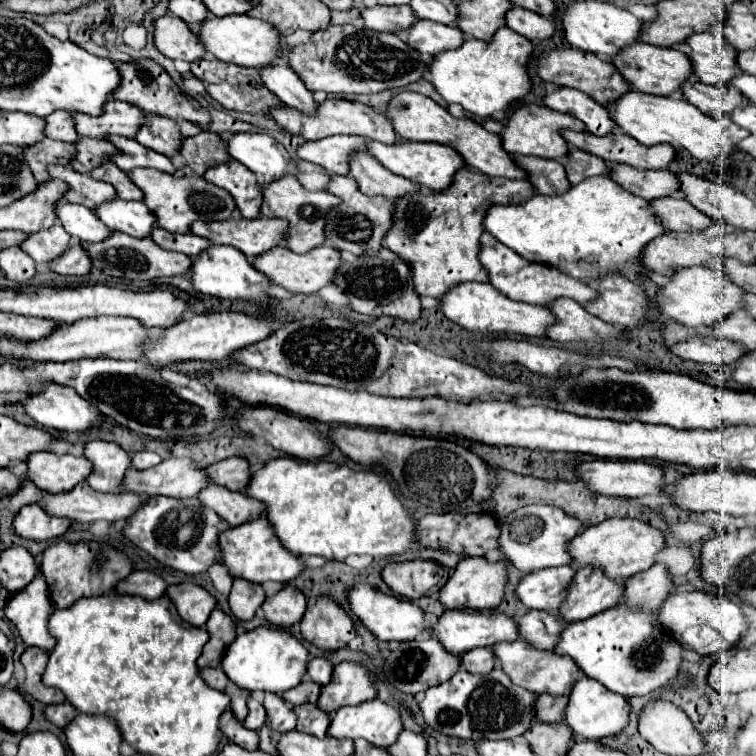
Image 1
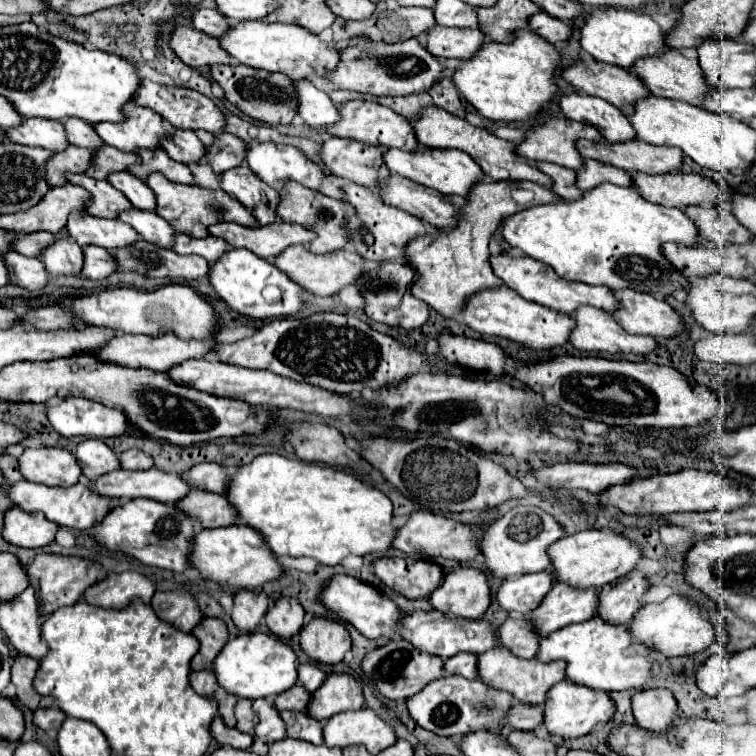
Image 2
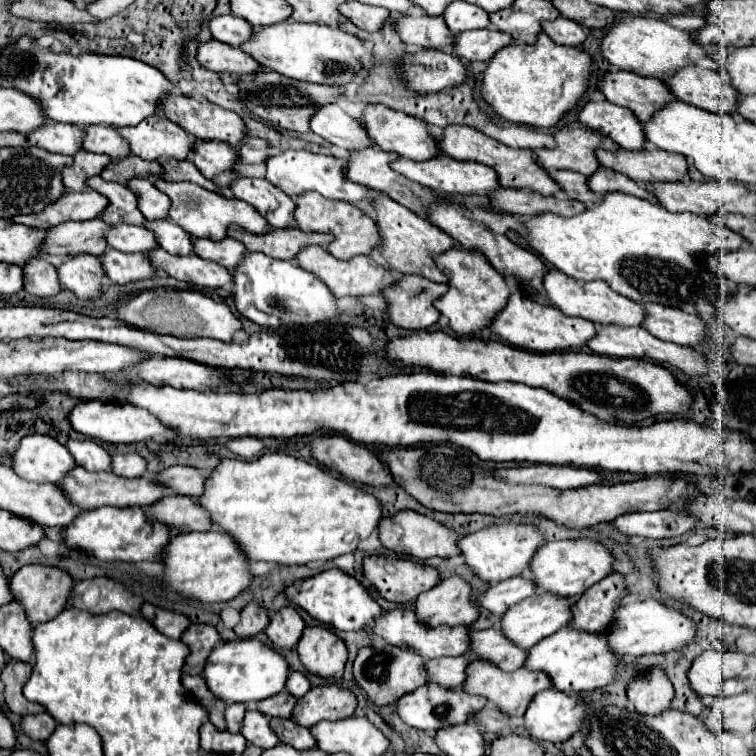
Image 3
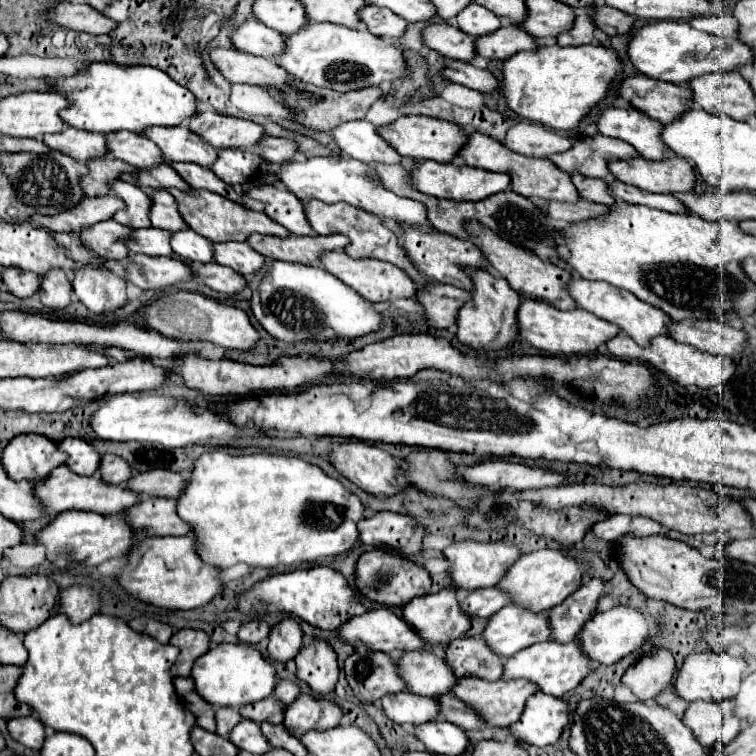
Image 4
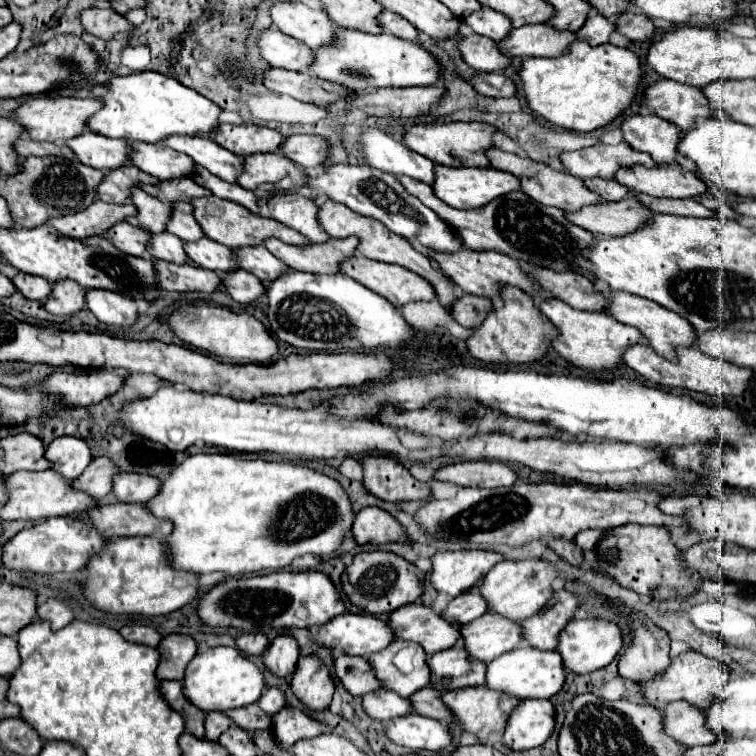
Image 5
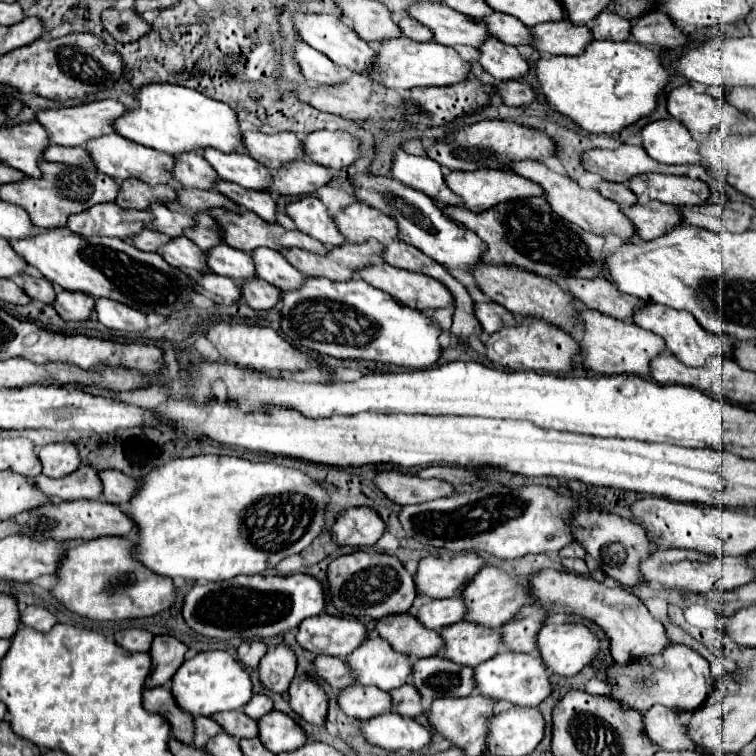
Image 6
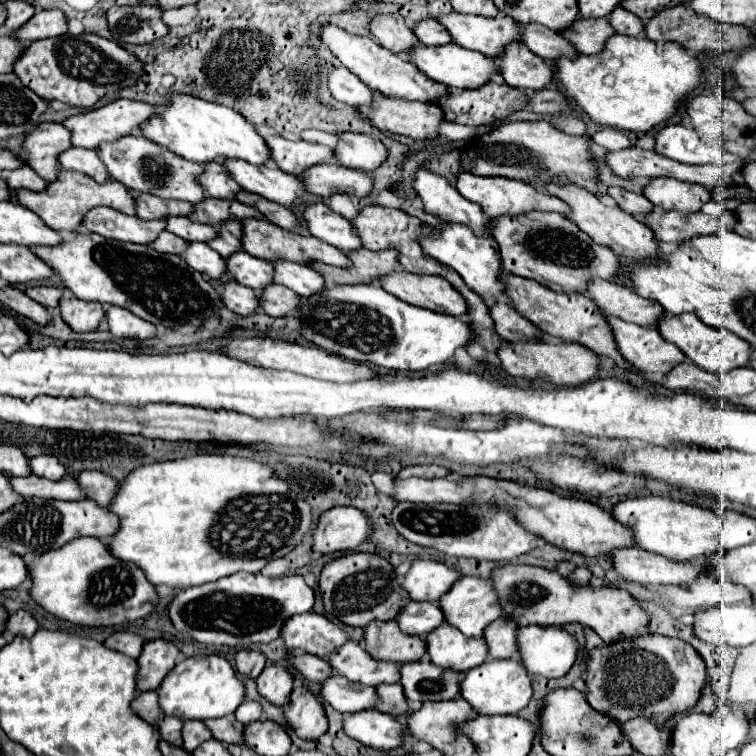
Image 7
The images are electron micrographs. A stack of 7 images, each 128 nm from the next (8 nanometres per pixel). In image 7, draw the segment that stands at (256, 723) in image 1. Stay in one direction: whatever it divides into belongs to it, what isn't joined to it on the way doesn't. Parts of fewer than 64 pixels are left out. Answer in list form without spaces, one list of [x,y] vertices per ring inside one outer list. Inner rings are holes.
[[[186,720],[182,736],[184,736],[184,750],[194,752],[202,742],[212,738],[212,732],[200,720]]]

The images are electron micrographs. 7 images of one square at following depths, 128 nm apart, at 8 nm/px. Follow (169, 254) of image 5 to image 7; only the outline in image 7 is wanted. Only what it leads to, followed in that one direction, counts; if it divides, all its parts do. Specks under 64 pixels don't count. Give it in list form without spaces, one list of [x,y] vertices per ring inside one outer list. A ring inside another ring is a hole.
[[[190,242],[182,258],[190,268],[210,276],[212,280],[218,280],[226,272],[224,258],[220,258],[218,252],[212,252],[212,248],[208,248],[204,242]]]

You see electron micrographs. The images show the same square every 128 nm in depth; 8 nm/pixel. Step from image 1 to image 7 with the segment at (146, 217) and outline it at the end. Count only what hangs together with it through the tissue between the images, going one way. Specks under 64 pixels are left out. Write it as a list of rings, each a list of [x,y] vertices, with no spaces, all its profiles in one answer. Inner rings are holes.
[[[244,250],[234,252],[226,260],[226,268],[228,268],[228,274],[236,282],[240,282],[248,288],[254,288],[256,292],[260,292],[262,288],[272,284],[272,264],[266,260],[248,256],[248,252],[244,252]]]

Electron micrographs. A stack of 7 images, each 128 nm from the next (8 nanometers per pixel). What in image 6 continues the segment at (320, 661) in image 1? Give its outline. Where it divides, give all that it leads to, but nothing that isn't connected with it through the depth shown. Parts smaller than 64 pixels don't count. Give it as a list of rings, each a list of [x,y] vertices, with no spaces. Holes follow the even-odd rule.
[[[256,694],[256,696],[252,696],[252,700],[244,706],[244,712],[246,712],[248,716],[252,716],[254,720],[260,720],[264,714],[268,714],[268,712],[272,710],[272,706],[274,706],[272,698],[268,698],[266,694]]]

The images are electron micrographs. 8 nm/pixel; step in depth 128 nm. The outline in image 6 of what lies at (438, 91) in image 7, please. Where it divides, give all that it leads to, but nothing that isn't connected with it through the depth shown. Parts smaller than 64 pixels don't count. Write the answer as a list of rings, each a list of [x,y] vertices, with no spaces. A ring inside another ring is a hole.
[[[294,10],[292,12],[292,22],[294,22],[294,28],[296,28],[298,36],[306,44],[310,44],[312,48],[326,54],[334,64],[340,64],[340,66],[344,66],[344,68],[348,68],[352,72],[364,72],[364,68],[368,68],[368,64],[372,60],[372,48],[368,46],[368,42],[358,38],[356,32],[352,28],[348,28],[338,16]]]

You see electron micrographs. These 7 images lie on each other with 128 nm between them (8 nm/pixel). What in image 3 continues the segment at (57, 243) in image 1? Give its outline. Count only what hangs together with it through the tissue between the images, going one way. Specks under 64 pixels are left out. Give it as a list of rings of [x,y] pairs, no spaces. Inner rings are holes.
[[[74,254],[58,268],[58,278],[64,288],[74,292],[82,300],[98,298],[104,282],[104,272],[100,268],[98,256],[92,254]]]

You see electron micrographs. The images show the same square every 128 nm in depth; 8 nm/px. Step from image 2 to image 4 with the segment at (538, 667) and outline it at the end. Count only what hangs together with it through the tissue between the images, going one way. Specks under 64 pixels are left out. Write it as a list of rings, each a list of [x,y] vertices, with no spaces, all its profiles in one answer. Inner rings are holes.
[[[464,676],[458,680],[456,684],[456,696],[460,700],[464,700],[466,704],[470,704],[476,712],[482,714],[482,718],[486,720],[486,724],[490,726],[510,726],[514,724],[520,716],[522,716],[522,710],[526,706],[526,700],[538,692],[538,686],[524,680],[524,678],[516,678],[516,680],[496,680],[496,682],[490,682],[490,680],[482,680],[482,678],[472,678],[472,676]]]

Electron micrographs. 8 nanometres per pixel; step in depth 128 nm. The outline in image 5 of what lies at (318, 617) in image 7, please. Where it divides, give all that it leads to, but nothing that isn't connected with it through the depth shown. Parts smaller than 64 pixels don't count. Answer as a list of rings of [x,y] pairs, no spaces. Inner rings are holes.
[[[342,614],[314,634],[318,644],[352,656],[372,656],[396,640],[388,622],[372,614]]]

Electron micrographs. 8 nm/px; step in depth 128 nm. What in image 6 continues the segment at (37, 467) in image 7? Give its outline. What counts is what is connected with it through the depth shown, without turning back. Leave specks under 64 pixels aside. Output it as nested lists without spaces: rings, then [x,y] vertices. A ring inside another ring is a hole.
[[[46,444],[38,456],[42,460],[42,474],[50,478],[68,476],[82,464],[78,448],[72,444]]]

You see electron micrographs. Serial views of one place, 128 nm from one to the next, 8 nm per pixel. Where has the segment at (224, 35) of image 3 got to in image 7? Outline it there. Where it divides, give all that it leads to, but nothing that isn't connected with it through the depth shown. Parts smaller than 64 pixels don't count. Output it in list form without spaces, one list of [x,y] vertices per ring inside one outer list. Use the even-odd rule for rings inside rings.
[[[332,64],[326,76],[328,90],[340,102],[362,108],[372,102],[372,90],[354,74],[350,74],[342,64]]]

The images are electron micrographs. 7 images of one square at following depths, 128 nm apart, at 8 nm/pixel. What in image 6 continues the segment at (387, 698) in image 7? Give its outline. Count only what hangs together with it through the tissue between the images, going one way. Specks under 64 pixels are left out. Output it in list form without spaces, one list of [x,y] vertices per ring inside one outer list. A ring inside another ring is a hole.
[[[406,684],[404,688],[400,688],[396,692],[390,692],[390,694],[394,698],[394,710],[398,714],[410,716],[410,718],[426,714],[422,710],[422,696],[420,696],[420,692],[416,692],[416,688],[412,684]]]

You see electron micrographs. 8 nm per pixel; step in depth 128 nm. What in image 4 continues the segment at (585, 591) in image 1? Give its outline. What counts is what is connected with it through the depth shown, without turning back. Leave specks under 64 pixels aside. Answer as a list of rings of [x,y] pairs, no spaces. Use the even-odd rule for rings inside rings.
[[[508,604],[496,612],[486,630],[482,632],[484,640],[492,646],[494,652],[508,658],[536,642],[548,640],[552,634],[548,614],[532,612],[520,604]]]

